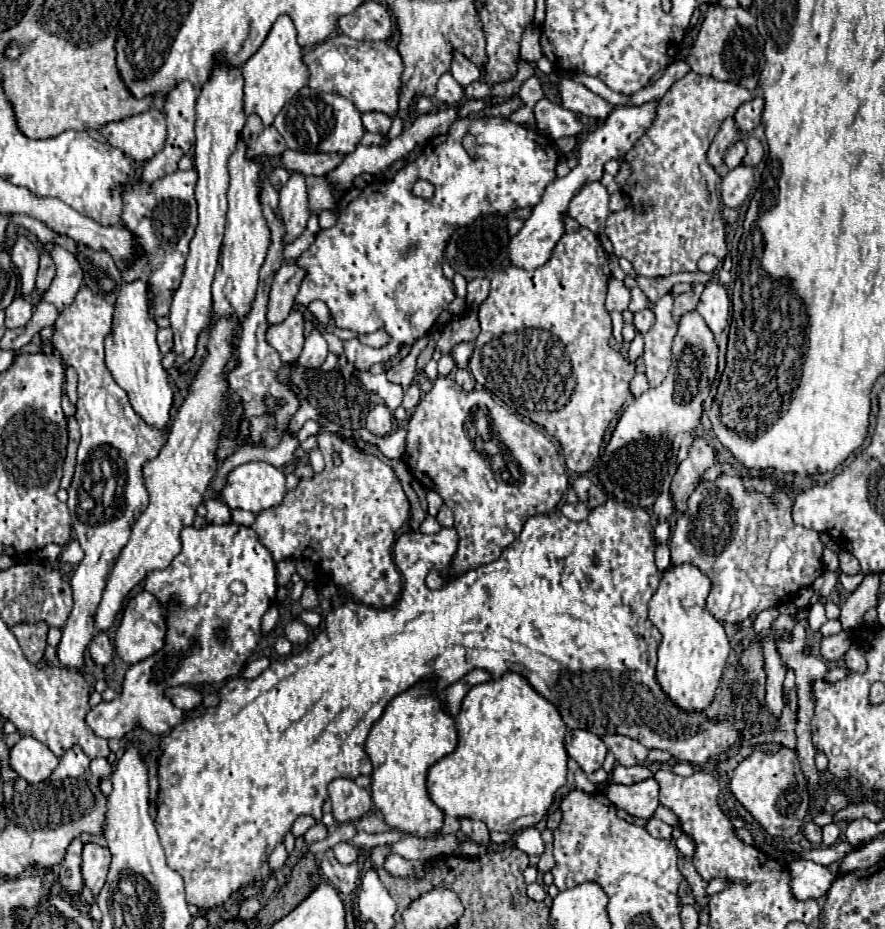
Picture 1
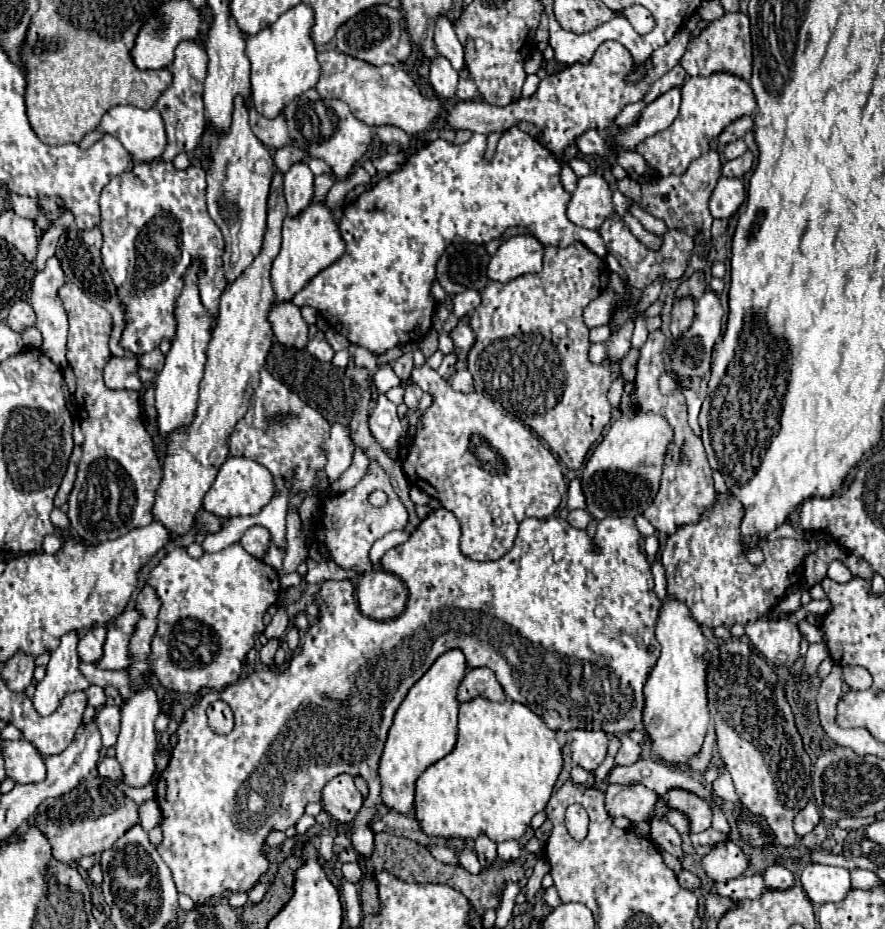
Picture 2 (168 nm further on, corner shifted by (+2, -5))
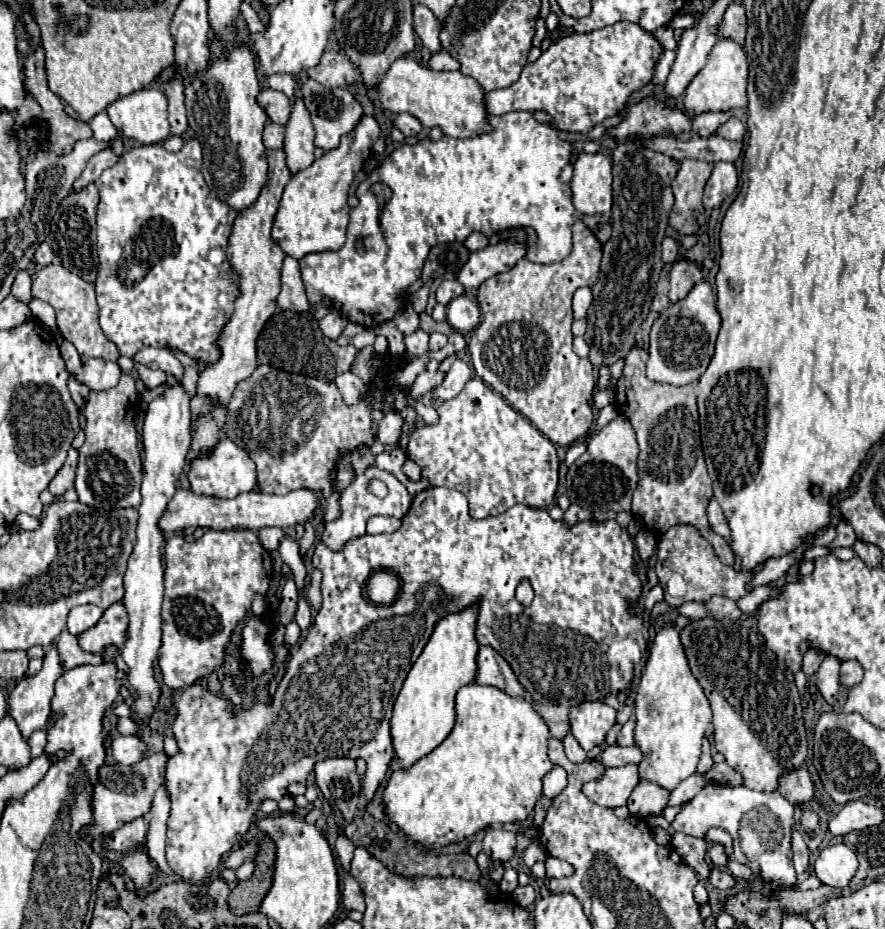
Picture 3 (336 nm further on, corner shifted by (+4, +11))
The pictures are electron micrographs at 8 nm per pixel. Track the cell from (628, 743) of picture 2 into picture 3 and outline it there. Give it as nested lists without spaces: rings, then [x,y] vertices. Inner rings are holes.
[[[632,716],[632,718],[622,726],[616,744],[618,744],[618,746],[634,746],[634,744],[636,744],[636,742],[634,742],[634,728],[636,728],[636,718]]]

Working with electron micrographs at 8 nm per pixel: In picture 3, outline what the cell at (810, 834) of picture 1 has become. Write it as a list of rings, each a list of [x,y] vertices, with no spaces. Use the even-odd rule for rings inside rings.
[[[798,768],[796,772],[790,772],[788,776],[784,776],[784,784],[780,784],[778,792],[794,806],[810,802],[814,798],[814,786],[808,770]]]

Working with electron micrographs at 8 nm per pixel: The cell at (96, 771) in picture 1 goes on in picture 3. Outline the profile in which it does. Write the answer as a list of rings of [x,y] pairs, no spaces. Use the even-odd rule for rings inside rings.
[[[118,736],[112,740],[112,758],[120,764],[136,764],[144,758],[146,744],[140,736]]]

